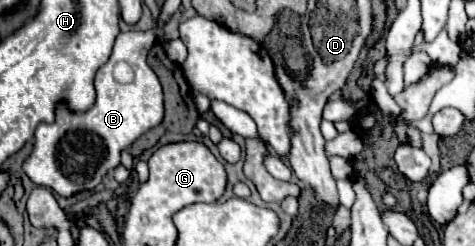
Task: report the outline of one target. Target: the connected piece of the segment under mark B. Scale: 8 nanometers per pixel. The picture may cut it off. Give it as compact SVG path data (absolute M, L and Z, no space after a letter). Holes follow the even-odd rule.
M156 29L120 33L108 63L104 63L94 77L94 107L86 113L74 115L64 105L60 105L56 109L56 121L52 125L40 123L36 127L34 149L22 165L24 173L32 179L32 183L52 189L60 197L72 197L76 193L90 191L102 183L104 175L108 175L120 165L120 155L124 149L130 149L138 137L162 123L162 87L156 73L146 63L146 55L154 41ZM74 131L88 131L98 137L66 137ZM80 167L84 167L86 173L82 173Z

